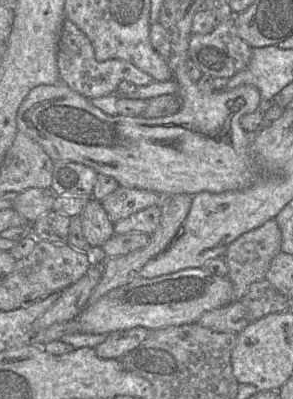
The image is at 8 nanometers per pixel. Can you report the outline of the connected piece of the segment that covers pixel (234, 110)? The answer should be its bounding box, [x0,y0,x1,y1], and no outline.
[16,27,268,197]

